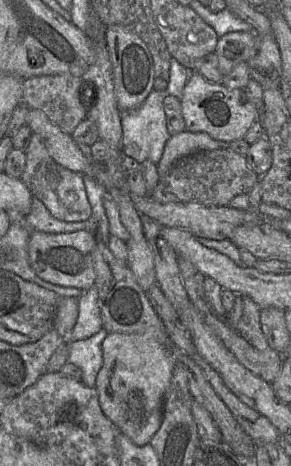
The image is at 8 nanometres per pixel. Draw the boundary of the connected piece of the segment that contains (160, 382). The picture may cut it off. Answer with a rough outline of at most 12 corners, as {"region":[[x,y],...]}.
{"region":[[110,333],[96,379],[137,445],[162,423],[174,361],[145,333]]}

